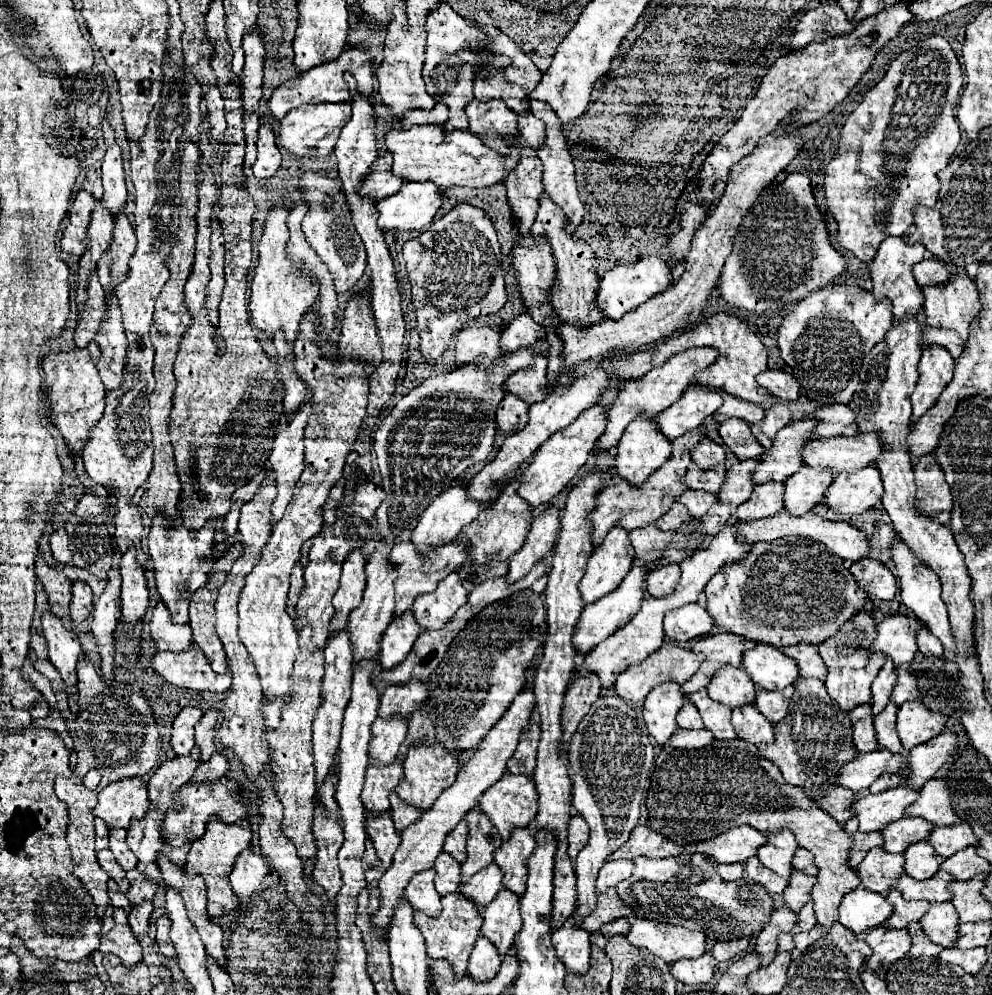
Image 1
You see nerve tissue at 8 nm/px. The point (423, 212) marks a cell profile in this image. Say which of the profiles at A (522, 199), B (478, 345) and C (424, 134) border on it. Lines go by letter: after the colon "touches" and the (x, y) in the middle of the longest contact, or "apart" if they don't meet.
A: apart
B: apart
C: touches (426, 181)

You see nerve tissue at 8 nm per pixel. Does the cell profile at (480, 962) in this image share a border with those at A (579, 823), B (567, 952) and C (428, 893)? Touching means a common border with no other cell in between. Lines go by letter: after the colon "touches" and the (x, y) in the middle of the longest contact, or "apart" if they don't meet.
A: apart
B: apart
C: apart

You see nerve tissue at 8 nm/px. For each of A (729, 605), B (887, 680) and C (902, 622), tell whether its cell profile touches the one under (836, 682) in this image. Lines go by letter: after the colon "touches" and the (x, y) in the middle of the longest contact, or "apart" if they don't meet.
A: touches (844, 623)
B: touches (874, 679)
C: touches (873, 642)

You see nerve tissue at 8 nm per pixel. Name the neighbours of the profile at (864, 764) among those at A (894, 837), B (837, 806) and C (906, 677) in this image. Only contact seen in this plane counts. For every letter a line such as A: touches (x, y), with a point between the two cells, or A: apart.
A: apart
B: touches (846, 789)
C: apart

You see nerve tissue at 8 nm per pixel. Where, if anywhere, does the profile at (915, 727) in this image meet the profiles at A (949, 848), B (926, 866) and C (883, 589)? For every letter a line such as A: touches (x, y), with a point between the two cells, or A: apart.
A: apart
B: apart
C: apart

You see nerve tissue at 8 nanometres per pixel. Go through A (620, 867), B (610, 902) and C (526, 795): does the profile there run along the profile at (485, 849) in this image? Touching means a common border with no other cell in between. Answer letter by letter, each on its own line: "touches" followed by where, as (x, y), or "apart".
A: apart
B: apart
C: touches (491, 821)

